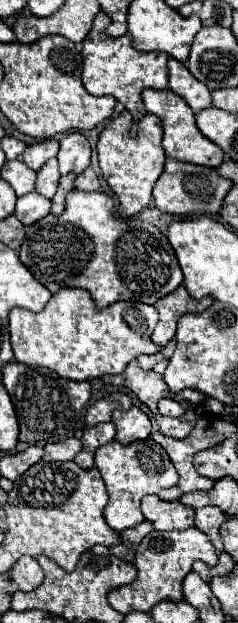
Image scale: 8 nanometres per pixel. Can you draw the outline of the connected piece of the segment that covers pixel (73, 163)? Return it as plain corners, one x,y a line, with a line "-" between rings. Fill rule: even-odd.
68,133
60,139
60,151
58,151
58,163
60,163
60,175
66,173
82,173
90,165
90,143
80,133

